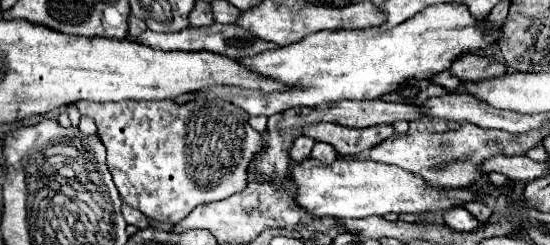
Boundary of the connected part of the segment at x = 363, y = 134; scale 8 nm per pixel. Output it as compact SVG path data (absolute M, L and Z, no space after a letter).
M313 124L303 130L305 136L311 136L317 142L327 142L331 144L337 154L341 156L357 156L383 140L395 136L395 128L391 124L379 124L379 126L369 126L369 128L345 128L337 124Z

